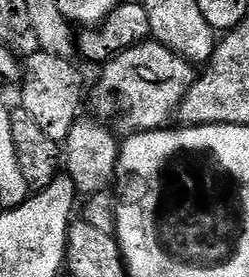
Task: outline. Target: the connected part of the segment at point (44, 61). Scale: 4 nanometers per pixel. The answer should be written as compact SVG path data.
M35 53L29 56L28 62L26 58L26 77L23 79L24 87L20 90L23 113L30 120L34 120L34 124L38 124L38 128L42 128L42 132L46 132L50 140L62 144L70 136L70 128L81 113L80 105L84 102L84 78L73 59L60 58L56 54Z

